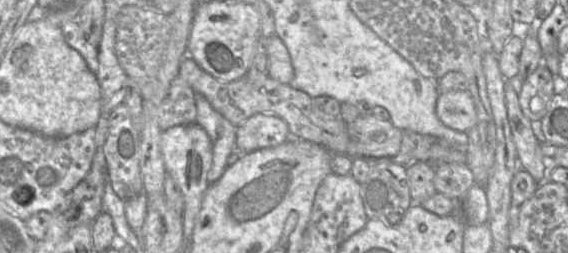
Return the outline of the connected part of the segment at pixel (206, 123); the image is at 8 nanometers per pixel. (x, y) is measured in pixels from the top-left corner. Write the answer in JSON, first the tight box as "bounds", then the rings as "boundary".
{"bounds":[196,95,237,183],"boundary":[[[197,95],[196,124],[209,135],[213,146],[212,167],[208,173],[208,183],[217,182],[227,168],[228,157],[236,150],[237,127],[217,112],[202,95]]]}

